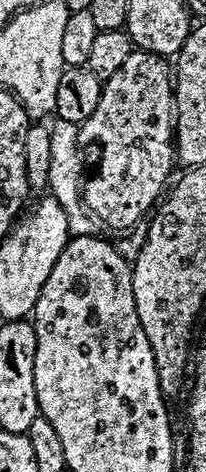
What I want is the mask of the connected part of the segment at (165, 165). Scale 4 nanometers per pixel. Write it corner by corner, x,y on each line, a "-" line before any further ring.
135,50
127,58
127,62
123,62
123,66
119,66
119,70
115,70
115,74
111,74
111,78
102,83
99,106
95,106
95,114
91,114
91,118
84,120
77,129
81,160
87,173
80,184
81,199
85,208
109,228
130,230
144,221
154,205
162,199
174,175
173,77
170,65
168,68
165,64
168,63
160,56

